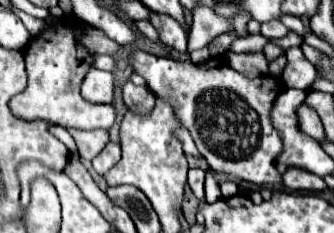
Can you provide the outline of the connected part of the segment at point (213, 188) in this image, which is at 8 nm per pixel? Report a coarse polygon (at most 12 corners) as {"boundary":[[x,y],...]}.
{"boundary":[[214,175],[205,177],[205,200],[215,203],[222,198]]}

